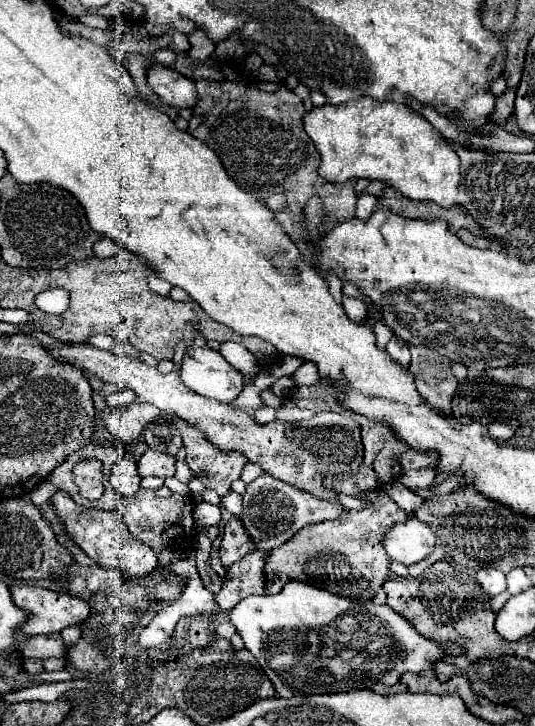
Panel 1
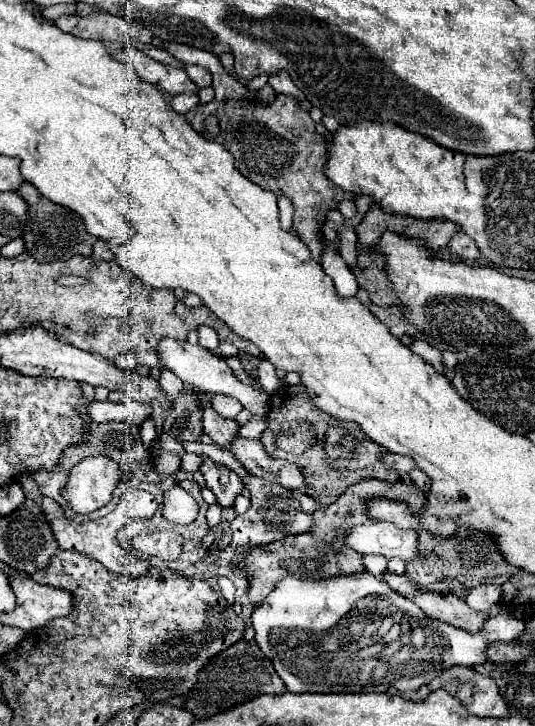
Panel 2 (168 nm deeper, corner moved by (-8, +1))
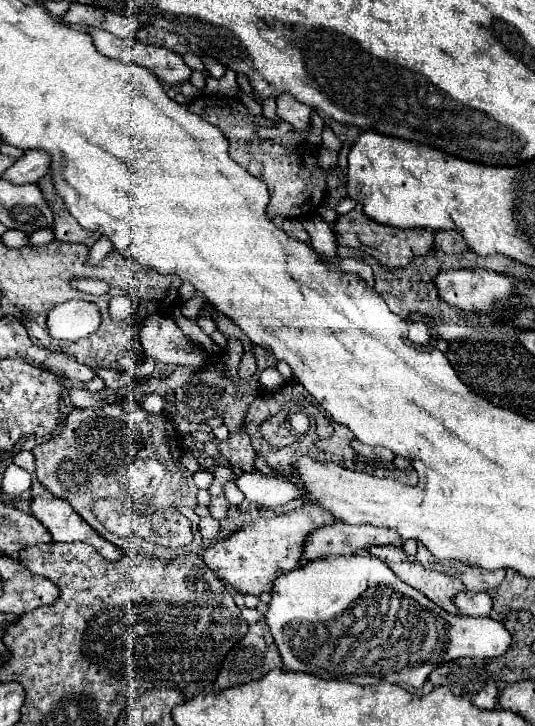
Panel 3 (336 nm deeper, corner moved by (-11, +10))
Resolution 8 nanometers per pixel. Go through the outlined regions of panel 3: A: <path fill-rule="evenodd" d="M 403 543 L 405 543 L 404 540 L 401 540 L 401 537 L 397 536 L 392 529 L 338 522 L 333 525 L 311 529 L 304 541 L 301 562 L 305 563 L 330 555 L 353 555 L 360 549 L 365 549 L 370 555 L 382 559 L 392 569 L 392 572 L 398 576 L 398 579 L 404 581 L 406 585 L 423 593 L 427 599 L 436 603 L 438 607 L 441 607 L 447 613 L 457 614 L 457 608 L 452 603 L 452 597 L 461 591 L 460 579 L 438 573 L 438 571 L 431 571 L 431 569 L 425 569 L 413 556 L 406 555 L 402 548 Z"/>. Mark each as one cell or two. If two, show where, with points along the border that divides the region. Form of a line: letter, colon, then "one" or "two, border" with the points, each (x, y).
A: two, border (402, 545), (393, 542), (390, 544), (370, 544), (365, 549)

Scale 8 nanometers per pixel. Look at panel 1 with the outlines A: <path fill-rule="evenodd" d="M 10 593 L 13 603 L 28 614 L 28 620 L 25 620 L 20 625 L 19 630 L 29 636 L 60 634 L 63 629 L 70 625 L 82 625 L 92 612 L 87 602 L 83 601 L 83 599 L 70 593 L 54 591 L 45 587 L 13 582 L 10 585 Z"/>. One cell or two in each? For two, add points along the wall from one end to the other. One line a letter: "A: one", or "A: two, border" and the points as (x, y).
A: one

